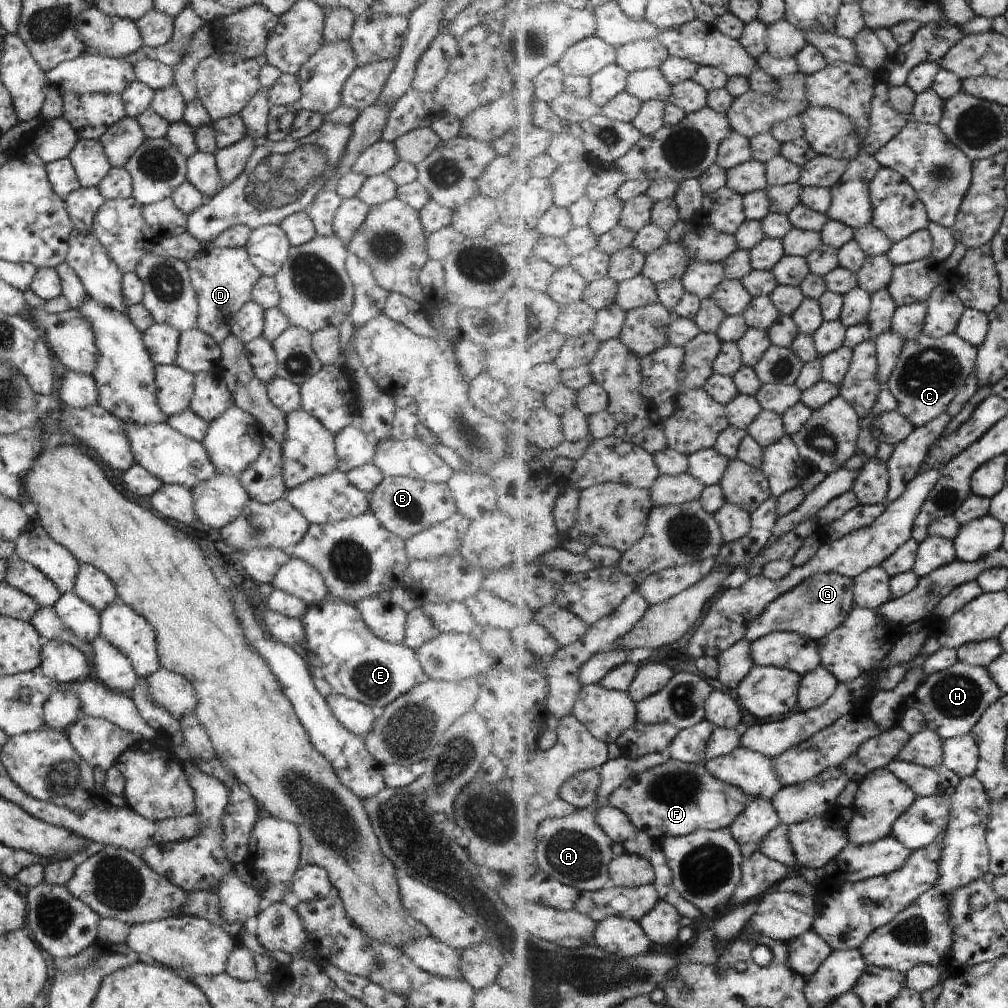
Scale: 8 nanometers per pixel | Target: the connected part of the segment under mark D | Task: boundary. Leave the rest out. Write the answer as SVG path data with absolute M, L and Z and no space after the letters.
M204 244L204 248L186 263L199 306L195 328L211 336L214 342L223 343L231 334L233 314L252 301L252 289L262 274L250 262L245 248L221 249Z

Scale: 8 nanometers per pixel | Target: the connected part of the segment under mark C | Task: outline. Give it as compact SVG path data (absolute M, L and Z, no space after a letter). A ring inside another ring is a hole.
M922 333L918 338L905 342L894 374L886 388L899 400L899 410L920 428L947 413L958 393L965 388L969 376L977 368L980 349L966 342L958 333L939 339Z

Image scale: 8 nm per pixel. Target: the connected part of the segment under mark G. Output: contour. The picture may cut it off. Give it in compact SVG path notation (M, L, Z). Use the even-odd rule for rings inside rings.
M837 572L818 573L804 579L796 588L777 598L760 617L753 620L748 626L745 638L753 642L776 631L790 631L821 641L833 630L844 625L857 605L855 588L852 586L854 582L855 579Z

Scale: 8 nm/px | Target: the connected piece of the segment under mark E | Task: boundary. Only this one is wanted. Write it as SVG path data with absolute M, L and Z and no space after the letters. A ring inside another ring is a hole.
M327 597L320 604L309 607L301 620L305 630L304 646L315 655L320 666L317 675L323 678L334 693L340 693L349 699L367 704L369 707L384 708L399 696L406 694L414 686L426 682L429 676L422 670L416 653L400 643L389 643L378 638L362 622L362 617L356 607L344 601Z

